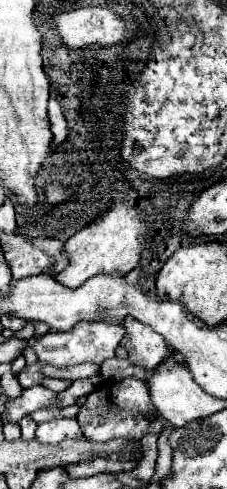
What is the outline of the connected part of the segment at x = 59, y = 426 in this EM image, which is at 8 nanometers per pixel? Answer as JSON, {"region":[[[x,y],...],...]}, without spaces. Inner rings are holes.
{"region":[[[52,419],[38,423],[36,429],[36,441],[40,443],[60,443],[64,439],[76,439],[76,437],[82,437],[76,419]]]}

